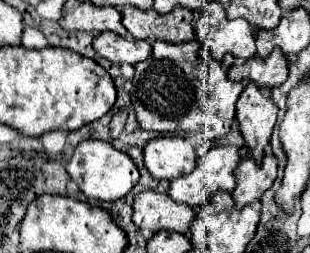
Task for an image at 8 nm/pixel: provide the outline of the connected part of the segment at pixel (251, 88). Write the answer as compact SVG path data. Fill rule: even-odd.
M248 84L236 102L236 120L254 158L260 158L270 144L276 116L276 104L262 96L256 84Z

